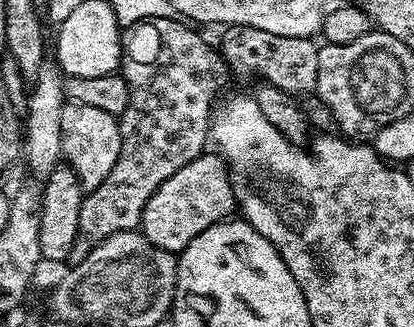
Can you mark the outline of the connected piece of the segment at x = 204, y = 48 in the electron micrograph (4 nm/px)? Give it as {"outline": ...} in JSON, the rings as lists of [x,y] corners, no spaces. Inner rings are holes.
{"outline":[[[172,16],[145,18],[122,31],[121,73],[129,88],[129,104],[125,112],[118,115],[119,131],[123,137],[121,152],[117,156],[117,164],[113,164],[113,172],[109,172],[103,183],[83,199],[81,224],[77,224],[77,240],[69,259],[71,266],[81,264],[81,260],[85,260],[85,256],[89,256],[89,252],[109,236],[126,230],[139,230],[149,196],[153,196],[153,192],[157,192],[173,172],[185,168],[185,164],[197,160],[208,149],[215,94],[226,88],[233,75],[222,53],[216,47],[214,50],[194,29],[198,30]]]}

